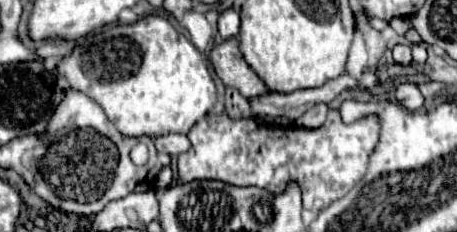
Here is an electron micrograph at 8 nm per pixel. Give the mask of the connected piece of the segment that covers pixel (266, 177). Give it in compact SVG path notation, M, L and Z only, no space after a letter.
M336 109L328 111L326 125L316 129L304 127L270 127L256 117L230 119L226 113L210 115L198 121L188 139L192 147L178 157L178 175L182 183L196 179L216 179L236 187L260 187L270 193L284 193L288 183L298 183L302 205L320 213L336 199L344 197L368 167L368 155L376 147L378 121L366 117L346 125Z

